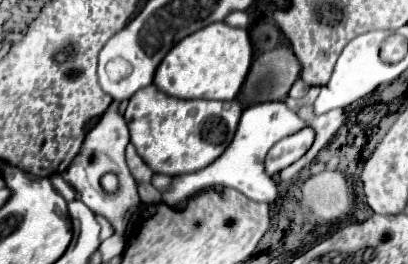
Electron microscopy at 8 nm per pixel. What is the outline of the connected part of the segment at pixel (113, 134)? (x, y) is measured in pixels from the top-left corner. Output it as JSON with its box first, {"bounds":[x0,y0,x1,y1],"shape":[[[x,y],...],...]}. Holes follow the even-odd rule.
{"bounds":[62,101,140,235],"shape":[[[113,101],[106,113],[100,117],[100,121],[86,133],[86,139],[84,139],[78,155],[70,163],[66,175],[62,175],[62,177],[76,191],[76,199],[80,199],[84,205],[88,205],[94,213],[104,215],[114,225],[116,233],[124,235],[132,213],[140,205],[140,197],[138,197],[138,191],[136,191],[134,177],[130,175],[128,165],[124,161],[124,151],[126,151],[126,145],[130,143],[130,134],[124,116],[118,113],[118,106],[119,102]],[[104,173],[116,173],[118,175],[118,179],[120,179],[118,193],[106,193],[100,187],[100,177]]]}

